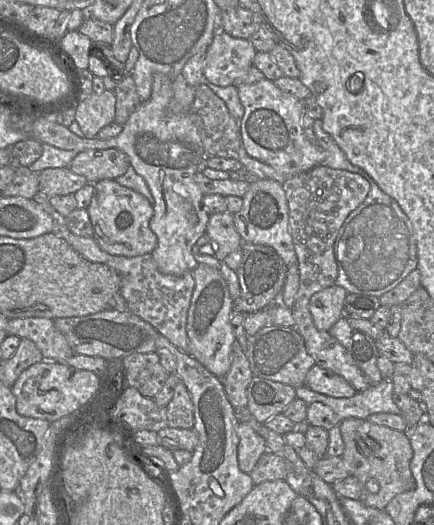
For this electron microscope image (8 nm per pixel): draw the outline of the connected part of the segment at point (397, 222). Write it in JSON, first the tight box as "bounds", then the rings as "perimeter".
{"bounds":[314,119,417,298],"perimeter":[[[315,119],[314,132],[318,145],[325,151],[326,159],[321,165],[357,173],[367,179],[370,185],[366,199],[348,215],[335,240],[338,268],[335,284],[348,293],[380,298],[417,269],[417,243],[413,225],[398,203],[382,191],[368,173],[347,159],[332,136],[324,130],[322,119]]]}

